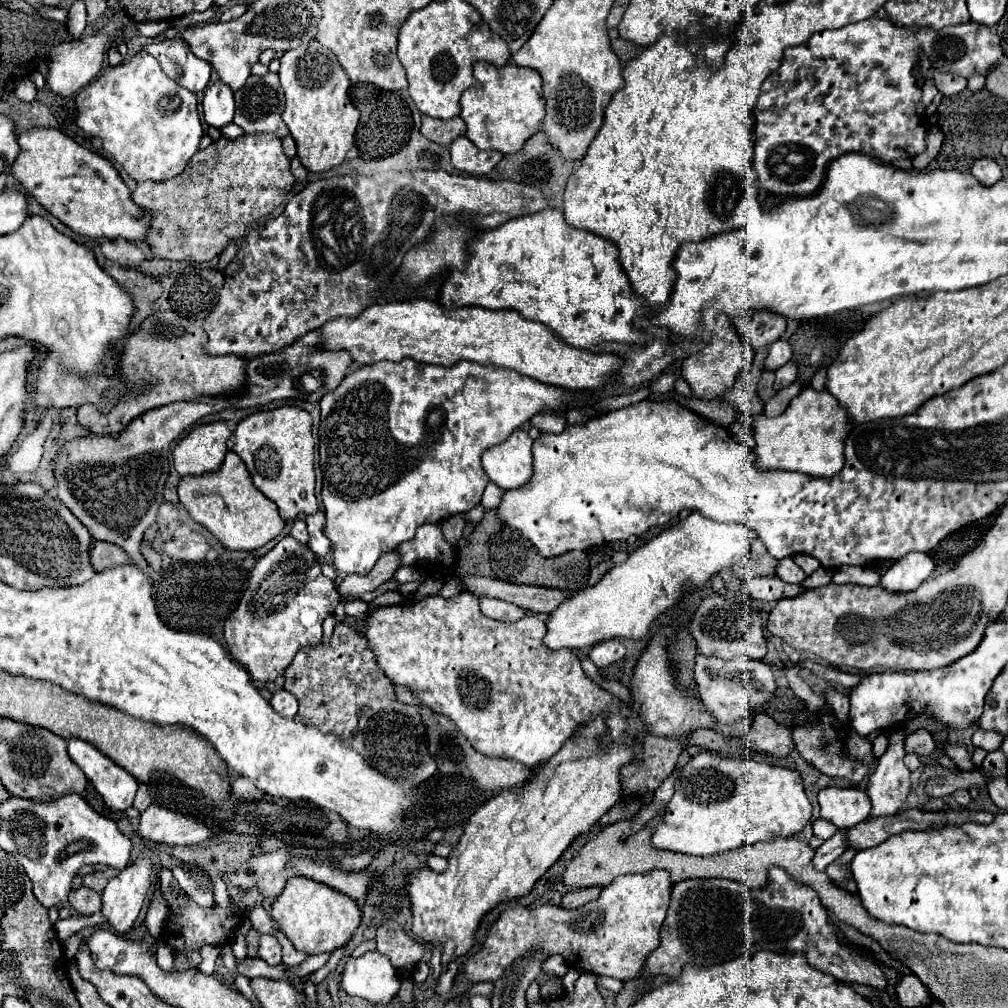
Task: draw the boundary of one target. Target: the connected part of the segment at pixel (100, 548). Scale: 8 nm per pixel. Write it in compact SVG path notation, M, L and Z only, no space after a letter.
M92 539L90 559L92 559L92 569L96 569L96 571L102 571L102 569L130 561L128 555L118 545L112 545L106 541L96 541L96 539Z

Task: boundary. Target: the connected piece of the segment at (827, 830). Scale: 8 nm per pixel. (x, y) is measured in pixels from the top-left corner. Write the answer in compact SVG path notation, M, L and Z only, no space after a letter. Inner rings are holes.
M816 819L814 823L812 823L812 831L814 831L814 835L816 837L820 837L820 839L830 839L838 829L830 823L830 821L824 821L824 819Z

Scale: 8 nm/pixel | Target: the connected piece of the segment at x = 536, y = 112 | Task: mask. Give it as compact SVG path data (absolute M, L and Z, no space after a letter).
M478 63L474 65L474 85L462 93L460 107L460 117L468 127L466 137L478 149L494 149L502 155L518 153L528 137L532 137L544 121L542 77L532 69L524 69L512 63L506 67Z

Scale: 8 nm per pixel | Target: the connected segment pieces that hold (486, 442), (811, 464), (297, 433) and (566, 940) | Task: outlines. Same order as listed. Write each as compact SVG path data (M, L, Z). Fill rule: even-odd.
M410 357L400 361L400 363L392 363L392 361L380 361L374 365L364 365L360 369L356 369L354 373L350 373L332 393L324 395L320 401L320 409L322 409L322 423L320 423L320 469L324 475L324 485L322 485L322 503L324 503L324 513L326 513L326 535L332 541L332 549L334 549L334 567L340 573L346 575L368 575L372 571L372 567L378 563L378 559L390 551L394 551L396 545L410 541L416 533L416 529L424 523L440 523L456 513L466 513L470 509L474 509L484 493L484 487L488 485L488 475L484 473L482 467L482 455L484 449L490 449L492 445L498 445L502 441L506 441L510 437L510 433L518 427L522 427L526 421L530 421L536 413L550 413L550 411L560 411L564 407L570 407L574 401L580 399L588 399L592 397L592 393L574 393L574 391L564 391L564 389L556 389L552 385L540 385L540 381L532 381L516 371L508 371L508 369L494 369L494 367L482 367L478 363L472 361L460 361L454 367L436 367L436 365L424 365L420 361L412 361Z
M808 387L790 401L782 415L772 419L766 415L754 417L756 467L762 471L796 471L830 479L844 467L844 437L848 431L844 409L840 409L836 399L826 389L816 393Z
M280 407L248 415L238 423L228 449L236 451L246 463L254 487L278 505L284 521L294 521L302 515L318 511L314 493L314 439L312 417L298 407Z
M656 869L644 875L624 875L602 889L602 895L578 909L540 905L538 909L508 907L488 929L486 943L460 969L474 983L498 981L514 961L528 955L562 955L570 969L614 977L618 981L636 979L648 955L660 945L660 929L670 901L670 873Z

